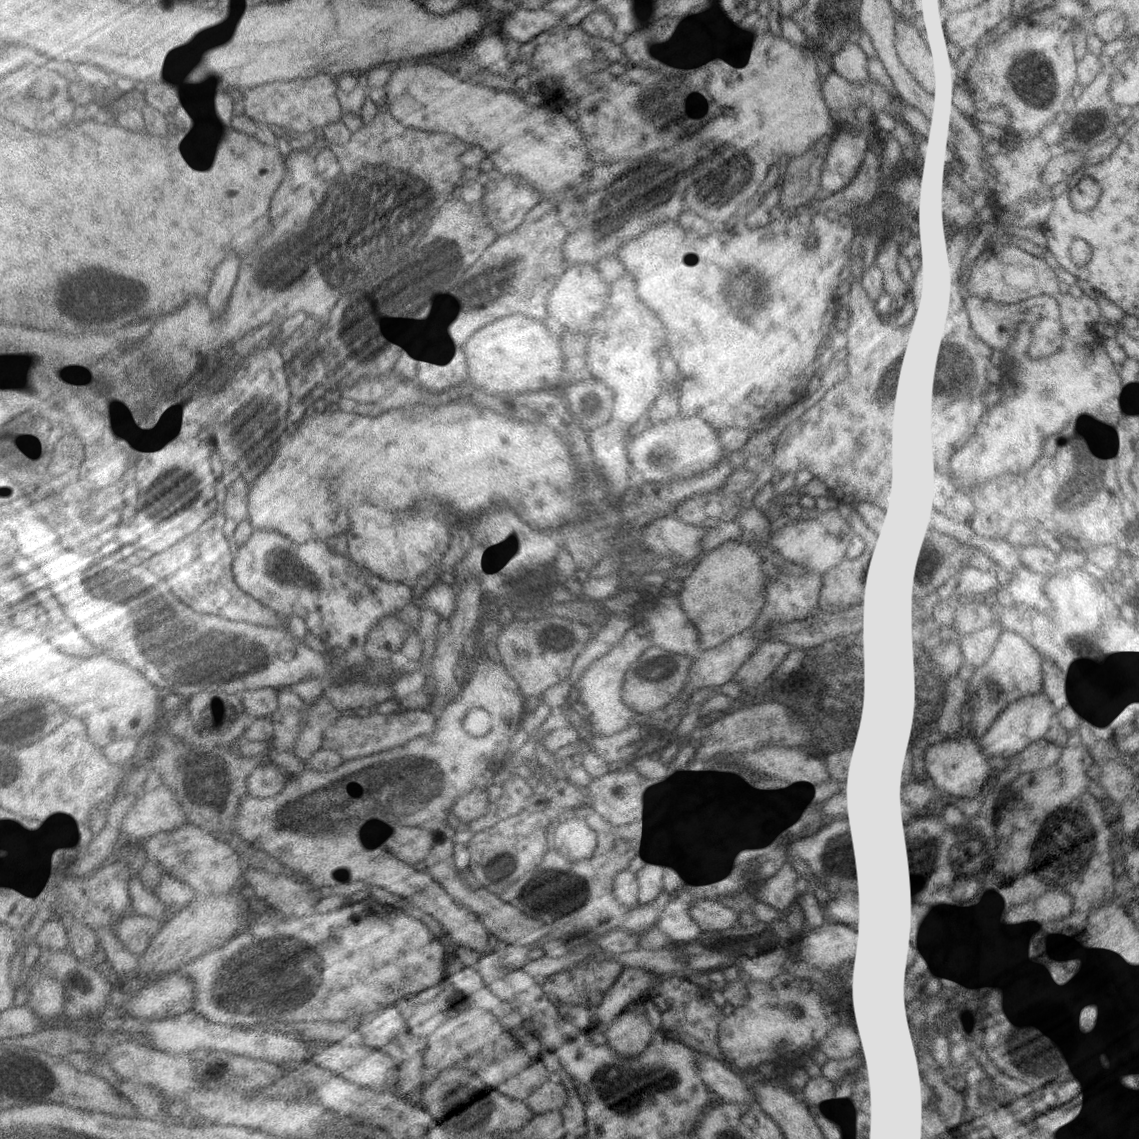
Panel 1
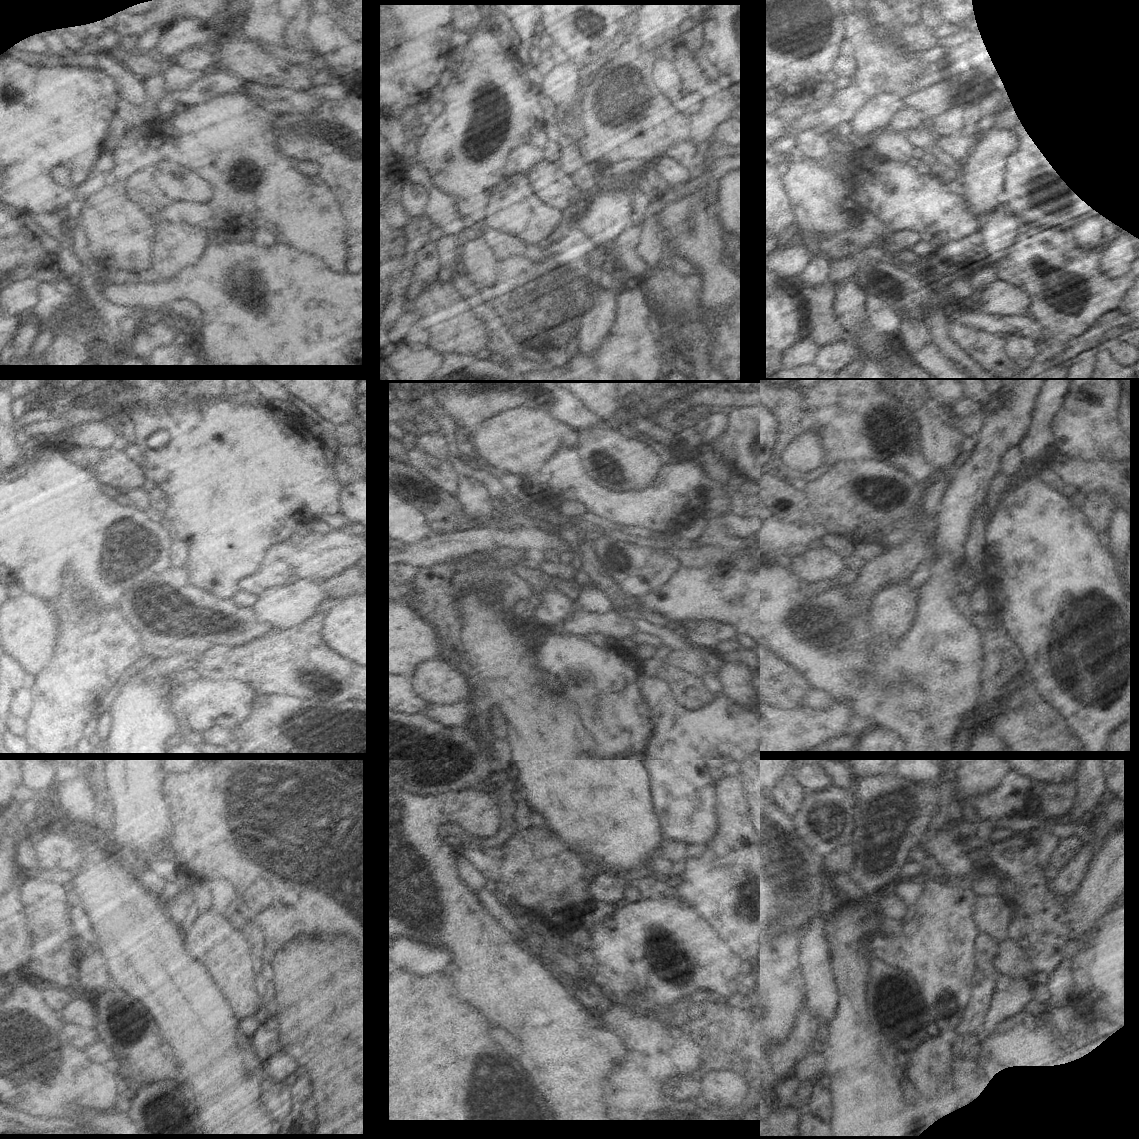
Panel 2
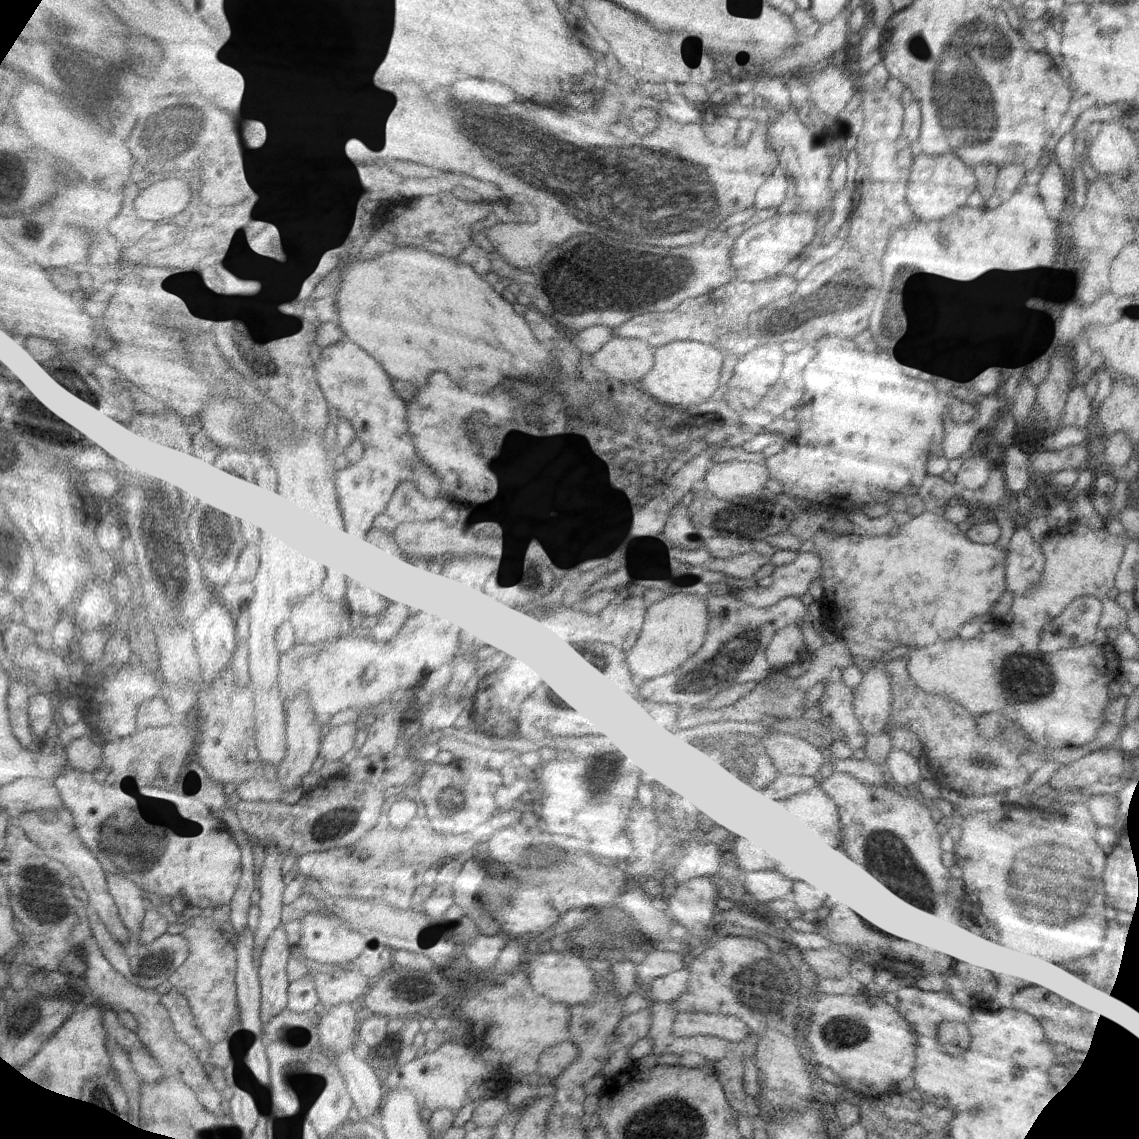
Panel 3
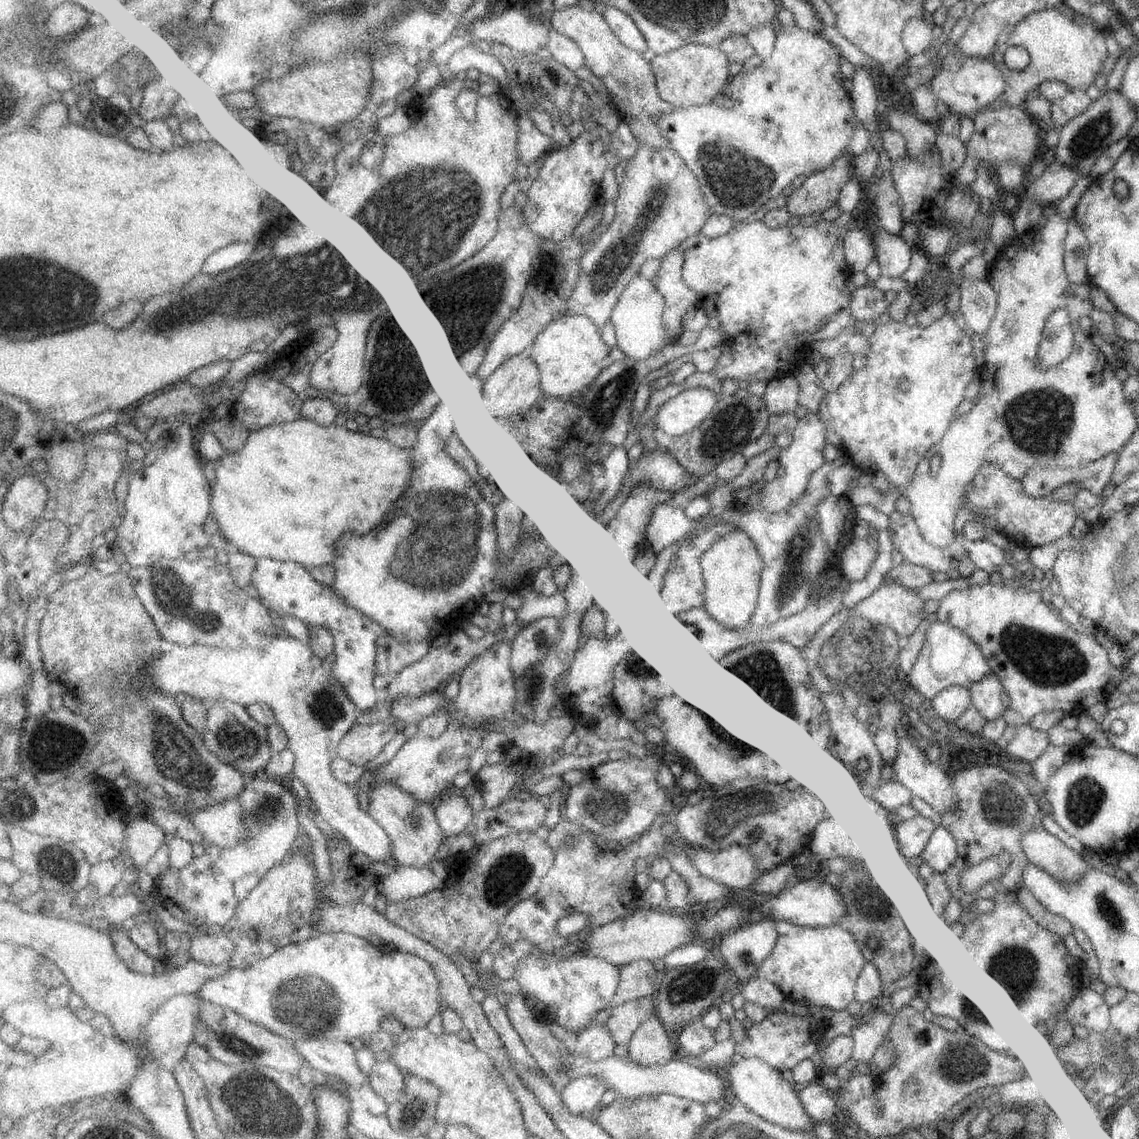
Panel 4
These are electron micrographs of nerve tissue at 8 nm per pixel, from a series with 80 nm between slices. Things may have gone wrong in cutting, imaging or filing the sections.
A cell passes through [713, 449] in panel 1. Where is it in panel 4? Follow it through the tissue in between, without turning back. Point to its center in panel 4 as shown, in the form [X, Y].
[682, 415]

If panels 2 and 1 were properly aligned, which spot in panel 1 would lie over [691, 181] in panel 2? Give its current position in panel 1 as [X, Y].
[944, 883]

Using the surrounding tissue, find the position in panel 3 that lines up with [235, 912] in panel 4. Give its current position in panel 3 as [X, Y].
[128, 737]

